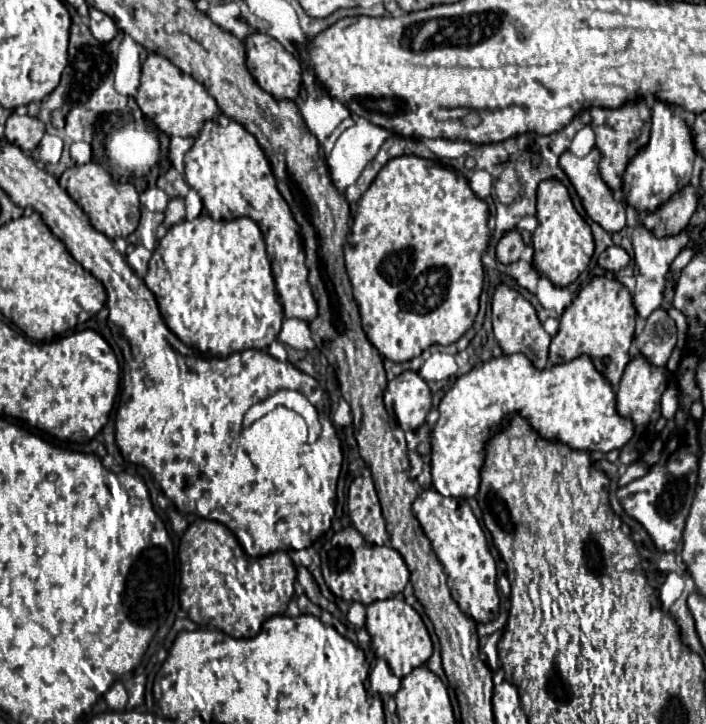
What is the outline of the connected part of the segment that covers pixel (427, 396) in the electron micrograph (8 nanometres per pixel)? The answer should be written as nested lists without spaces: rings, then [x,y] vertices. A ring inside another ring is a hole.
[[[402,372],[384,392],[384,402],[392,402],[394,416],[404,432],[418,430],[432,408],[432,392],[416,372]]]

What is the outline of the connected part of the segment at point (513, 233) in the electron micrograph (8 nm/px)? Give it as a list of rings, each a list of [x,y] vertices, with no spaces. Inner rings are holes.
[[[506,230],[498,242],[498,248],[496,248],[496,256],[500,262],[508,264],[508,262],[514,262],[520,258],[520,252],[524,248],[524,242],[518,234],[518,230]]]

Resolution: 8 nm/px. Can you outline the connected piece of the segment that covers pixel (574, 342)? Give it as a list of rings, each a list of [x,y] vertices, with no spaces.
[[[596,276],[578,292],[572,306],[562,314],[560,330],[550,344],[550,362],[562,364],[578,358],[580,354],[588,354],[594,366],[606,376],[606,380],[612,386],[618,386],[630,360],[628,350],[634,336],[634,324],[636,310],[632,294],[614,278]]]

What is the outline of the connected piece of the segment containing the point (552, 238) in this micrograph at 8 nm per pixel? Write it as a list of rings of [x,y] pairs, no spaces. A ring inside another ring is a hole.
[[[544,180],[538,186],[538,226],[532,234],[534,266],[554,286],[572,284],[590,264],[594,254],[594,238],[586,220],[576,212],[568,188],[560,180]]]

